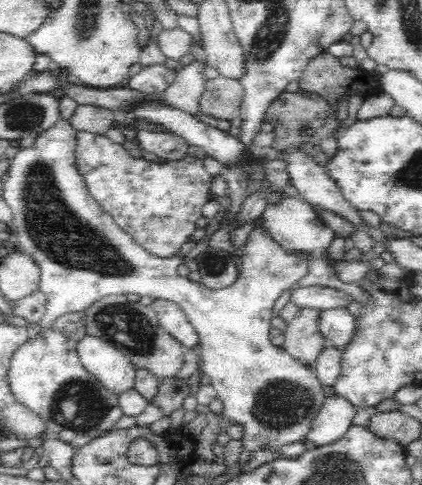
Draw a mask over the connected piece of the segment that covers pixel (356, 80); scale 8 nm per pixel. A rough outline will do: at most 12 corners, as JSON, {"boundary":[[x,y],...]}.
{"boundary":[[328,52],[308,61],[299,88],[319,94],[335,111],[343,98],[365,101],[380,81],[343,66]]}

